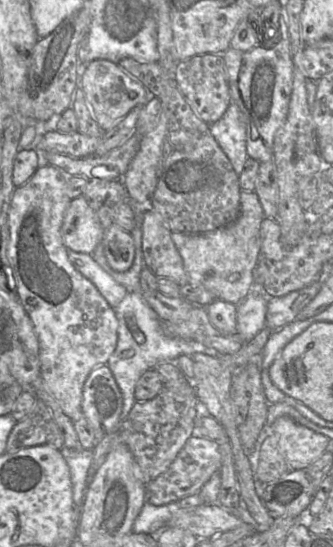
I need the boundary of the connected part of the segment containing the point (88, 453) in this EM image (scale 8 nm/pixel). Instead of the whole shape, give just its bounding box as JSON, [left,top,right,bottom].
[61,446,94,514]

